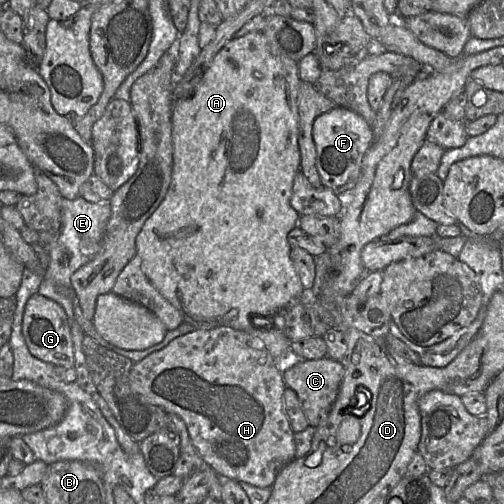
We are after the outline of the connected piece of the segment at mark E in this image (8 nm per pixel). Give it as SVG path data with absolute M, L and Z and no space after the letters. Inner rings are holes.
M80 196L74 200L63 198L61 233L55 242L46 244L48 264L38 293L57 302L64 309L70 326L74 322L73 305L71 299L62 290L72 287L72 274L88 263L98 252L110 216L111 206L109 202L91 203Z

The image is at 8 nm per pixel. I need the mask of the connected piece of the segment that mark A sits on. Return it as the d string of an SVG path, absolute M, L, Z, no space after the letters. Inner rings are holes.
M262 32L248 33L239 38L233 38L228 43L226 43L224 47L215 56L209 68L204 72L203 77L194 93L189 98L180 100L173 106L172 112L173 170L171 183L169 185L168 191L163 201L153 212L153 214L145 221L143 227L141 228L140 232L136 237L136 255L138 255L142 259L141 265L142 271L150 280L150 282L154 285L154 287L161 293L161 295L165 297L175 308L177 308L180 311L184 319L183 322L190 323L196 329L211 329L224 326L231 327L240 331L245 331L249 335L257 337L260 340L262 340L264 342L266 349L270 352L272 357L281 364L286 362L291 356L290 347L292 341L288 339L288 337L284 334L284 332L281 329L277 328L259 329L254 327L254 320L256 323L271 325L272 321L276 319L277 315L282 315L281 312L285 308L289 307L294 302L299 302L300 296L304 290L300 277L291 260L290 257L291 246L288 242L288 233L293 228L298 226L298 221L300 218L300 214L290 204L294 177L296 173L300 170L300 150L298 145L298 106L299 106L300 82L301 81L299 78L298 62L288 57L274 55L271 52L268 41Z

